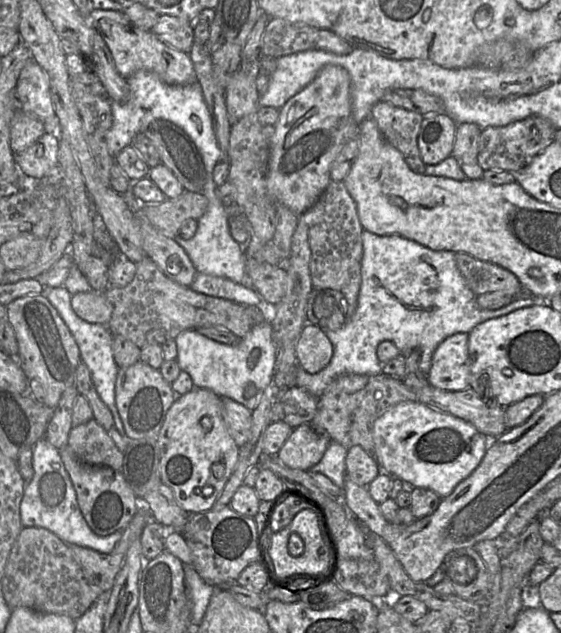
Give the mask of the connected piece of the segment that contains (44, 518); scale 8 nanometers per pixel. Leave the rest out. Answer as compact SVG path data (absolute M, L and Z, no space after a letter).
M40 438L33 446L32 466L34 475L26 483L20 503L20 518L23 527L42 527L53 532L67 544L88 547L109 554L122 535L117 530L107 536L95 534L84 519L77 501L76 491L65 469L59 449L45 438Z

